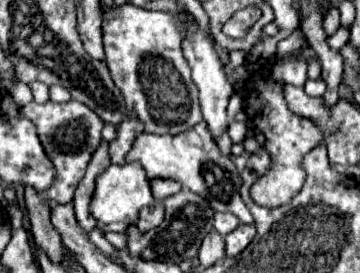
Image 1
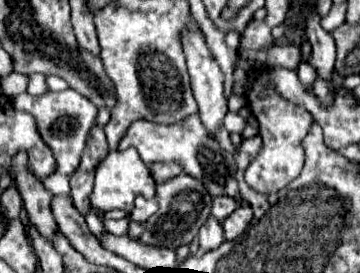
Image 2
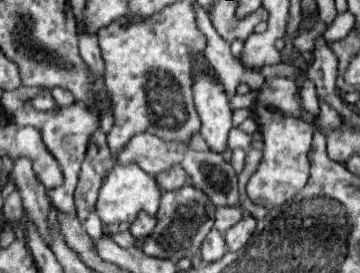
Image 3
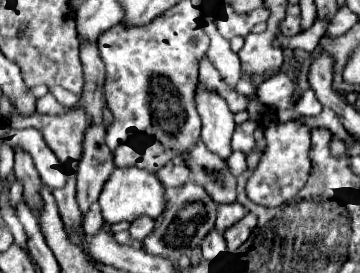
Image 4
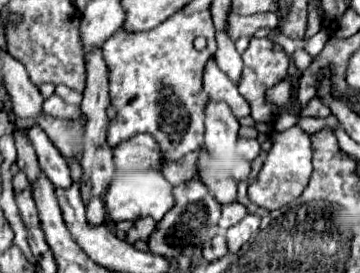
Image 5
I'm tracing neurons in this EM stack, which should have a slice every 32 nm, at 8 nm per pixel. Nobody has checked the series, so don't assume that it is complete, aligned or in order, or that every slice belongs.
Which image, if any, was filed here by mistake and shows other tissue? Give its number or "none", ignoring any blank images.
none

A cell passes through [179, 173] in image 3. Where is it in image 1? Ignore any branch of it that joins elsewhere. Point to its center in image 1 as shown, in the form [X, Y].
[163, 188]

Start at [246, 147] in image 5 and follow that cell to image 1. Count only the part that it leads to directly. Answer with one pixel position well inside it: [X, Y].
[238, 132]

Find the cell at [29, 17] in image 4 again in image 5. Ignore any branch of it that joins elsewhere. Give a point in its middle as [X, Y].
[48, 42]

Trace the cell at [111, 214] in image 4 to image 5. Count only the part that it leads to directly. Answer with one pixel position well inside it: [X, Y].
[131, 196]

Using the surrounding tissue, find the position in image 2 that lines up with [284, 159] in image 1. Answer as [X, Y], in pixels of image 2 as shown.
[280, 144]

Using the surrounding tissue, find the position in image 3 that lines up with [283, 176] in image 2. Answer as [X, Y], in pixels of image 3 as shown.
[286, 190]

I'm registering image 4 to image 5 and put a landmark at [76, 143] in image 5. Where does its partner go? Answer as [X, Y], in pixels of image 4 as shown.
[73, 144]

